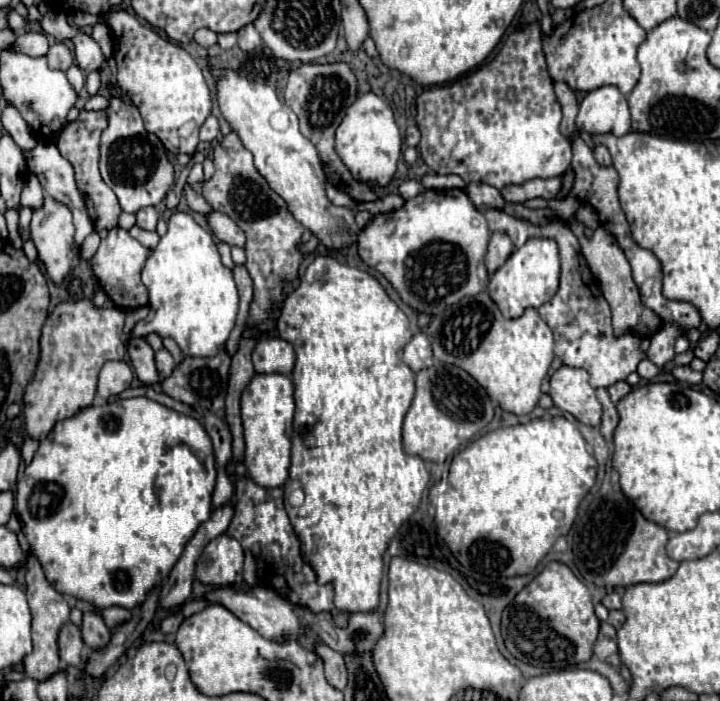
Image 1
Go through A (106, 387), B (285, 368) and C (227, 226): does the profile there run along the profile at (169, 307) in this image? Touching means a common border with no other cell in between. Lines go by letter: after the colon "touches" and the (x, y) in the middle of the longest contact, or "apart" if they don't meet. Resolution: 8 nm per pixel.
A: apart
B: apart
C: touches (210, 231)

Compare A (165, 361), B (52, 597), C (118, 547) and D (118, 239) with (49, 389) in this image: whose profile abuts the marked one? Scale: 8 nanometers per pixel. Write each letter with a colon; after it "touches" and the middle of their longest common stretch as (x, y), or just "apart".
A: apart
B: apart
C: touches (75, 413)
D: touches (116, 306)

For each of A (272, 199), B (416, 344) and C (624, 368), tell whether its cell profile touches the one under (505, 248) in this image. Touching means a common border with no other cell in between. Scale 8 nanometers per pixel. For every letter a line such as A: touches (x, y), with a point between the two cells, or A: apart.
A: apart
B: apart
C: touches (501, 231)

